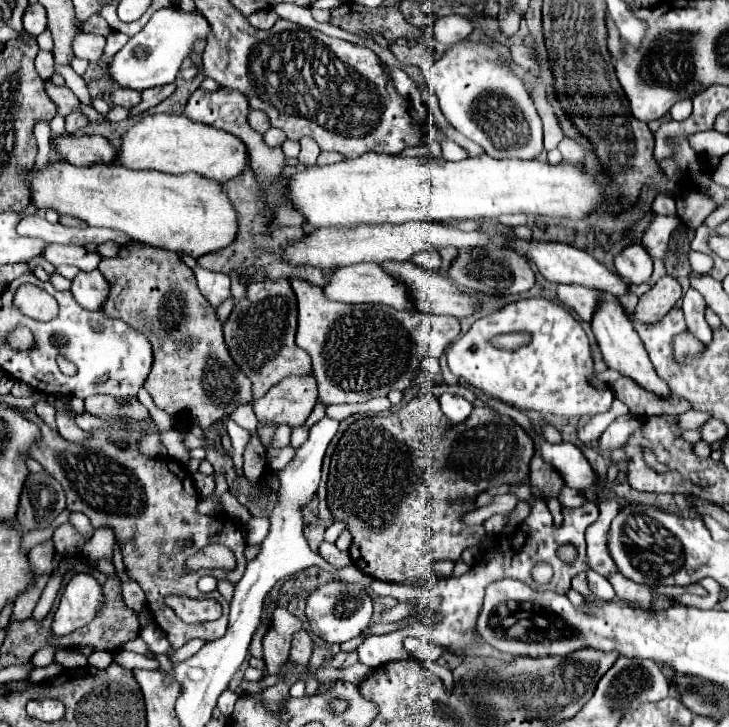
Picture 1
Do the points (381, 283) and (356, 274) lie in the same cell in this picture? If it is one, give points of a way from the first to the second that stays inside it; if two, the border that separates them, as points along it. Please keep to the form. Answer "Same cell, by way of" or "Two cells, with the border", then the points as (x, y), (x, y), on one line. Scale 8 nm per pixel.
Same cell, by way of (355, 276)

